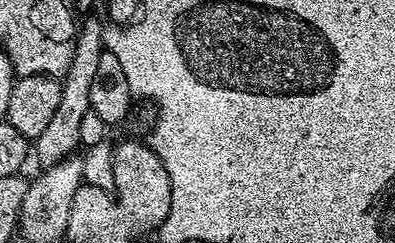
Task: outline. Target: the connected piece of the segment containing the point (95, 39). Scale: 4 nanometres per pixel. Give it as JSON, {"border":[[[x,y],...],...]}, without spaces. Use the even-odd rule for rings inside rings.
{"border":[[[85,18],[79,25],[76,50],[72,63],[62,77],[60,103],[56,106],[55,116],[48,122],[47,129],[34,141],[34,156],[47,168],[69,159],[80,146],[80,127],[84,115],[91,111],[90,85],[97,69],[101,54],[105,51],[102,36],[103,25],[94,18]]]}

